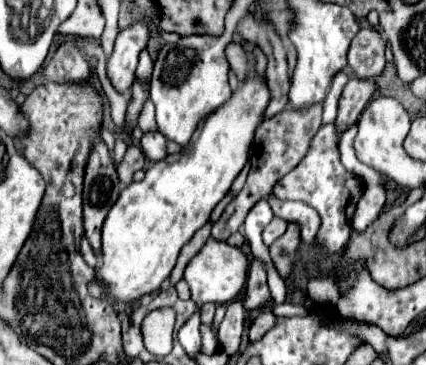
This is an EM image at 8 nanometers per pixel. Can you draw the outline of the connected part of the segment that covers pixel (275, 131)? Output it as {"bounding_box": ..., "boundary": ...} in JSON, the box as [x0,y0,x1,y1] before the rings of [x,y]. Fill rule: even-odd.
{"bounding_box":[211,104,323,240],"boundary":[[[323,104],[309,106],[307,110],[291,110],[291,106],[287,106],[287,110],[283,110],[281,114],[261,122],[261,126],[255,132],[255,142],[253,142],[253,150],[251,150],[251,168],[249,168],[247,182],[245,182],[243,190],[227,204],[221,218],[213,224],[211,234],[215,240],[227,240],[233,232],[237,232],[241,228],[245,216],[249,214],[249,210],[261,198],[267,198],[271,194],[271,188],[275,186],[275,182],[281,176],[285,176],[287,172],[291,172],[303,160],[313,136],[321,128],[321,114],[323,114]]]}

